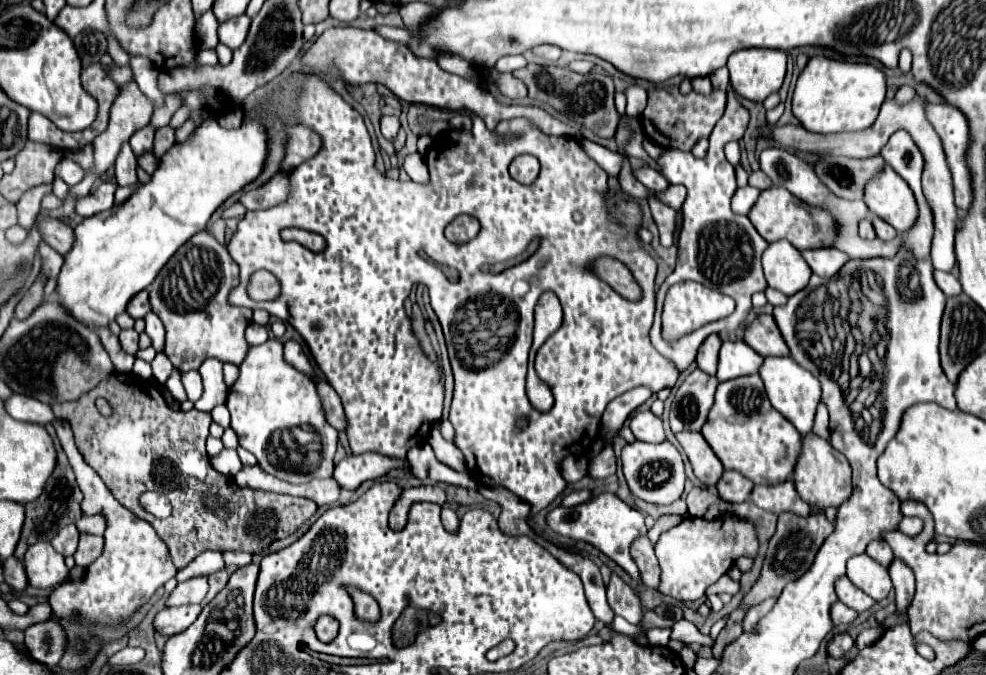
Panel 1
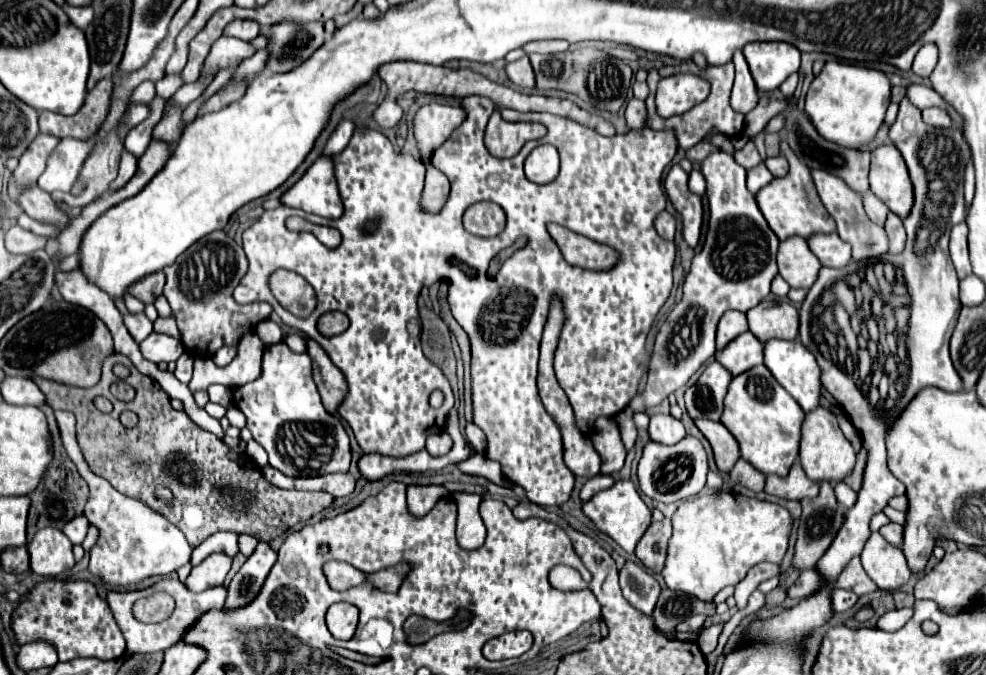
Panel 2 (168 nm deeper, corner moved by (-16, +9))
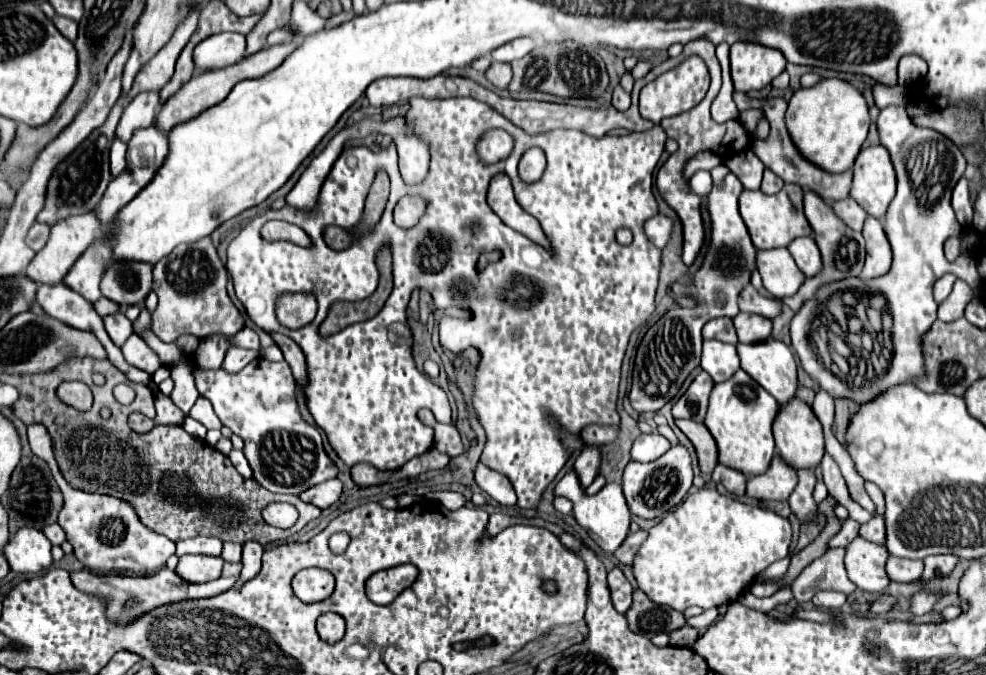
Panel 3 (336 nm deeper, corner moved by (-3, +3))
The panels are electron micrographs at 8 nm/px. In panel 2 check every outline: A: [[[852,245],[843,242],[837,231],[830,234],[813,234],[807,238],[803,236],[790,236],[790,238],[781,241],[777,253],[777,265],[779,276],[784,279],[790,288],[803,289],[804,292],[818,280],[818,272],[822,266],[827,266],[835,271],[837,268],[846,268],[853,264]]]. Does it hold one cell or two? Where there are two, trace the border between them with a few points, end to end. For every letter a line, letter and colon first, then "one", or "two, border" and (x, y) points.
A: two, border (807, 239), (809, 249), (822, 265)

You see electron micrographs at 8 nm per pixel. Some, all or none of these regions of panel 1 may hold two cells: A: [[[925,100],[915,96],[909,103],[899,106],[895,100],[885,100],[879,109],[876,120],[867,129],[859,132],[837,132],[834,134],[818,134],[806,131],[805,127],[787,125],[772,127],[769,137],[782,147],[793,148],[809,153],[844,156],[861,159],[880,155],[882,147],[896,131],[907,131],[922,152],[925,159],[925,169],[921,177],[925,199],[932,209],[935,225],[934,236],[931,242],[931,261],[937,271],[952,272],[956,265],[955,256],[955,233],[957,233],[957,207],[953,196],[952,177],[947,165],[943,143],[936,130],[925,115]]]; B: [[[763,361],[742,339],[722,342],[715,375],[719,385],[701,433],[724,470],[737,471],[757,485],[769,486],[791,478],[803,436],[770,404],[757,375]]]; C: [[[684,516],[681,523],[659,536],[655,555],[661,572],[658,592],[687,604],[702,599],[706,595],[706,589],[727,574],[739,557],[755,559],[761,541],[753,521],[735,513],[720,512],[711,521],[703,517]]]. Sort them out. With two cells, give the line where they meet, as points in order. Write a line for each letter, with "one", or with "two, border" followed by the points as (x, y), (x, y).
A: one
B: two, border (756, 374), (736, 376), (719, 382)
C: one

